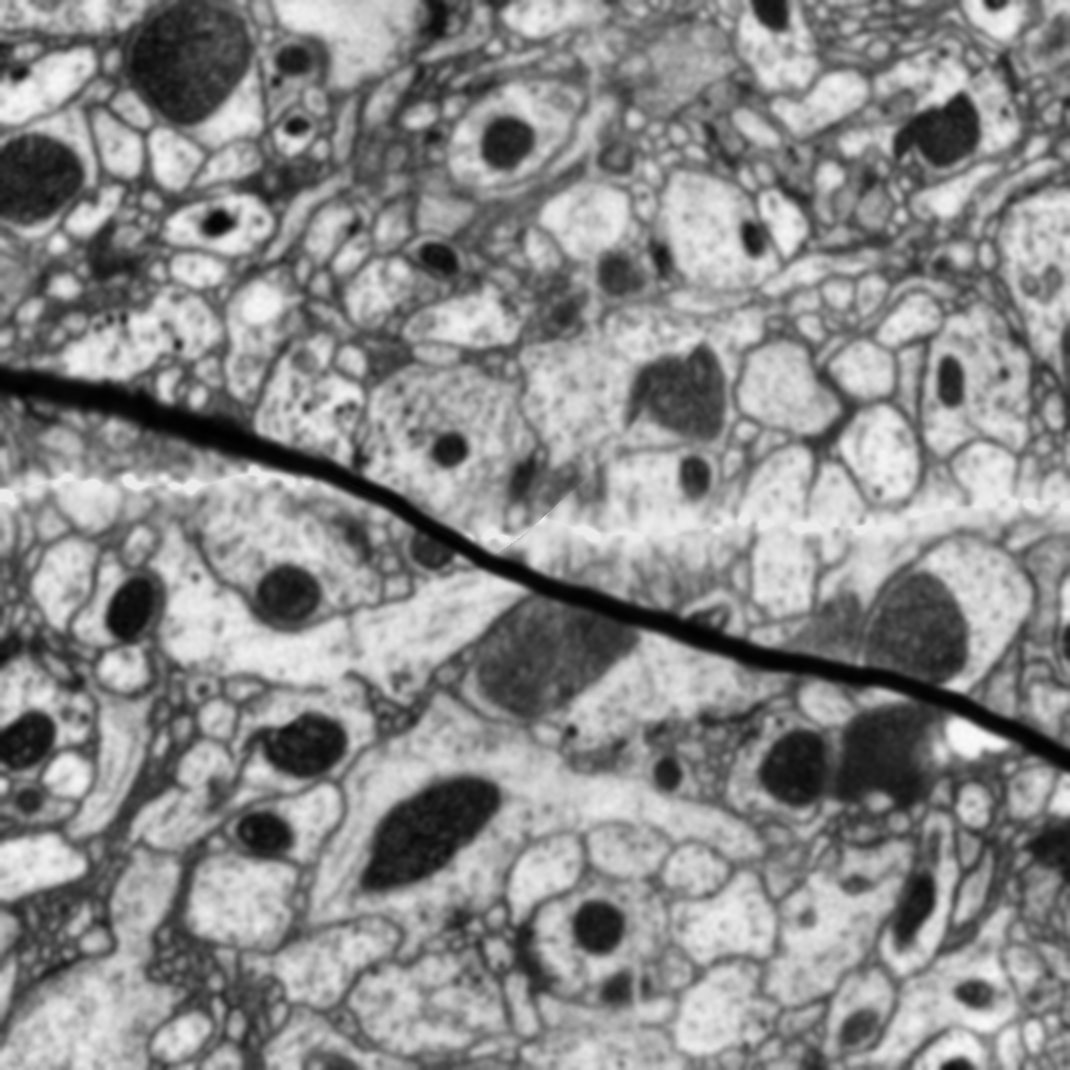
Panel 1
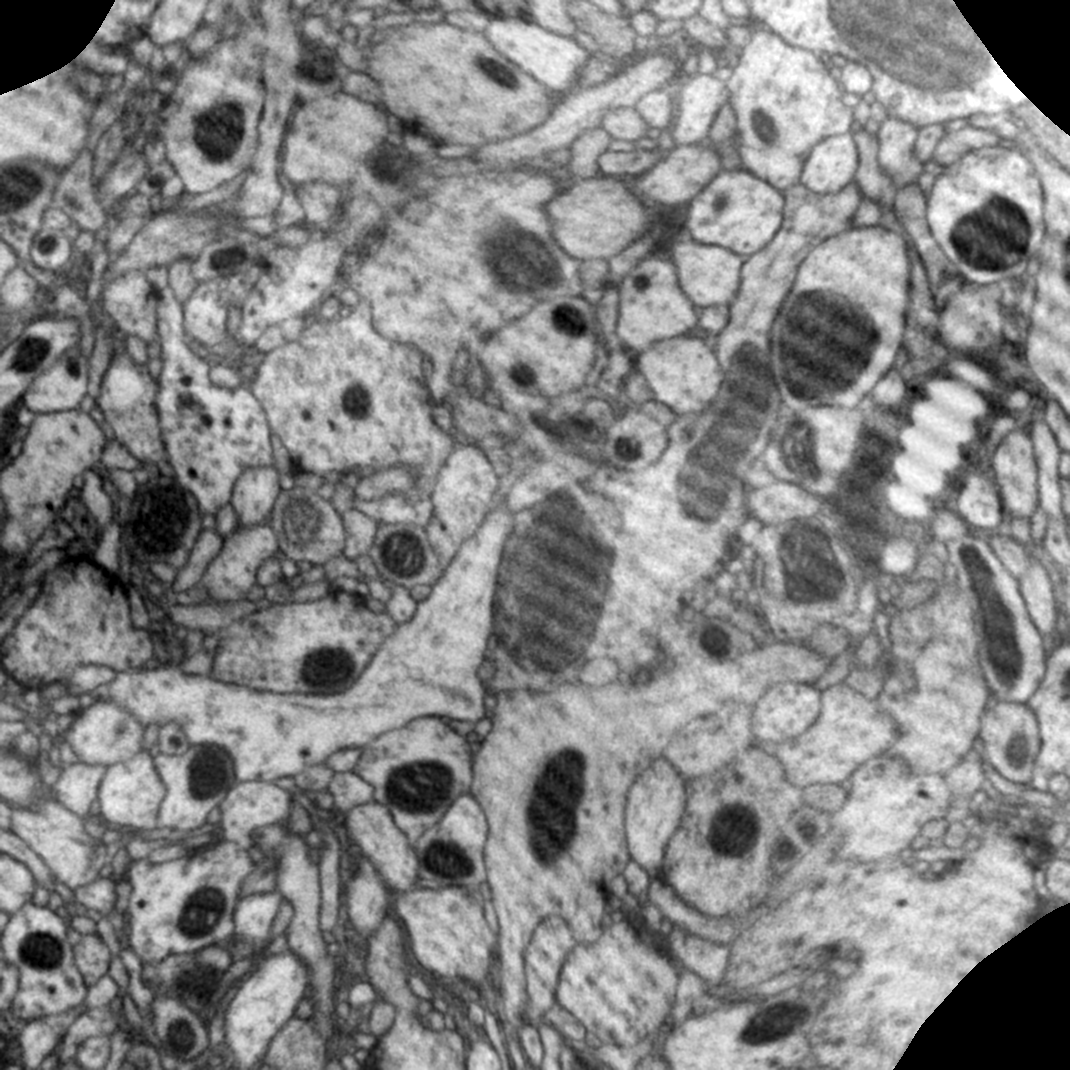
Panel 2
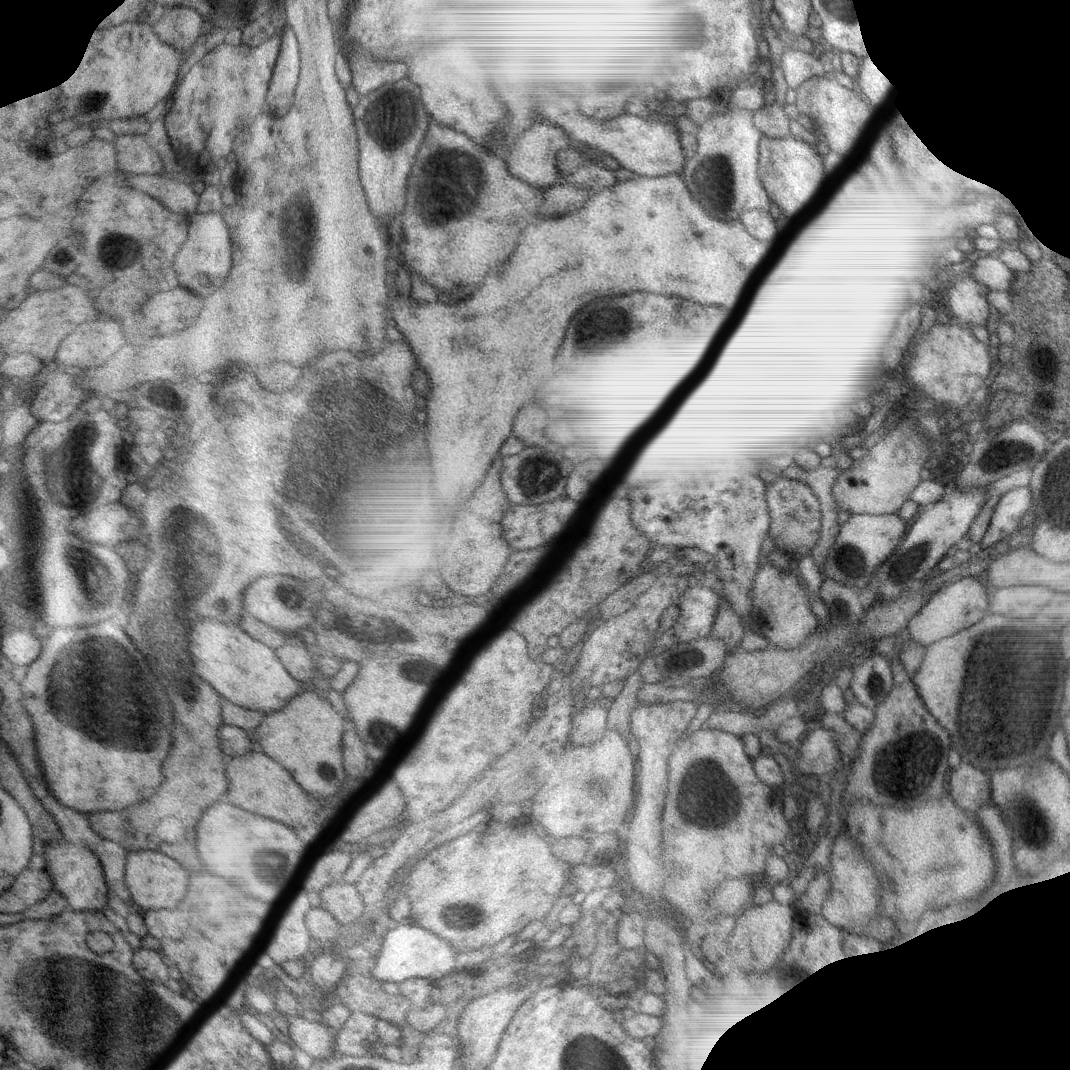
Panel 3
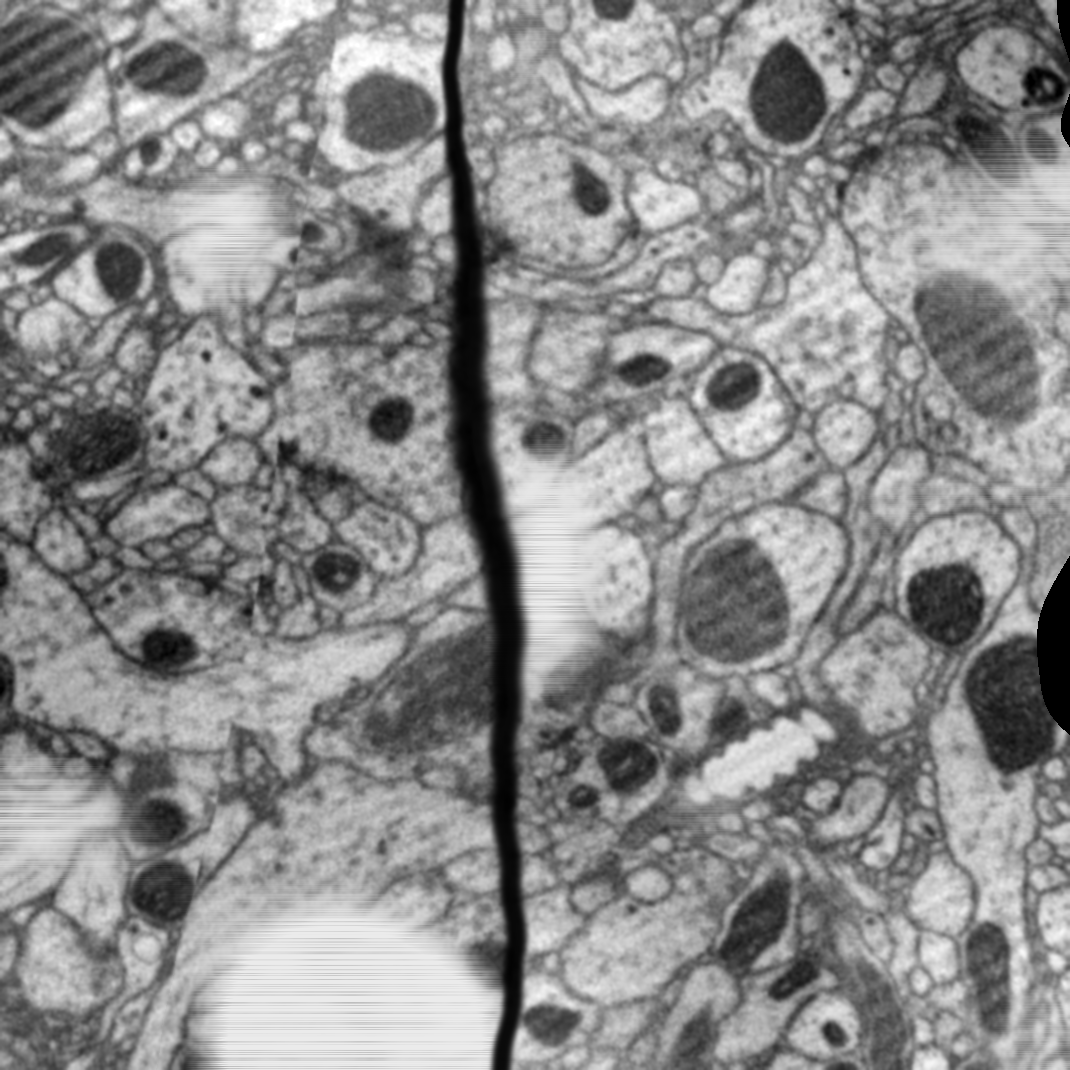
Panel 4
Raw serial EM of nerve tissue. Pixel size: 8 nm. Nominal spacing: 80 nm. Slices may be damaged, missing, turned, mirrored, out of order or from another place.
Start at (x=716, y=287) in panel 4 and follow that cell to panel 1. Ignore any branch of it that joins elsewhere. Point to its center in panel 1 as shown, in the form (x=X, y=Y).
(x=918, y=316)

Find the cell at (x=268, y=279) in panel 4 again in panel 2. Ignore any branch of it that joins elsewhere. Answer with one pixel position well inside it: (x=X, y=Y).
(x=181, y=282)

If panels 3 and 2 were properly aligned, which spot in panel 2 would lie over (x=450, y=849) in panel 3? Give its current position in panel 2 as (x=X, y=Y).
(x=488, y=136)

